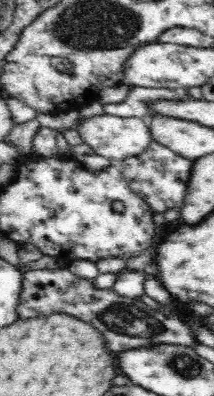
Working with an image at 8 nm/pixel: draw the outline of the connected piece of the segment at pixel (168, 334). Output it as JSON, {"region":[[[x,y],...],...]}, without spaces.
{"region":[[[30,270],[21,274],[21,289],[17,300],[19,318],[34,318],[52,311],[64,311],[70,315],[90,321],[106,334],[106,341],[114,350],[134,350],[156,346],[156,344],[175,344],[176,346],[198,346],[192,330],[188,328],[187,315],[183,312],[164,313],[164,308],[150,306],[144,301],[120,295],[114,287],[100,288],[91,279],[75,275],[70,270]]]}

